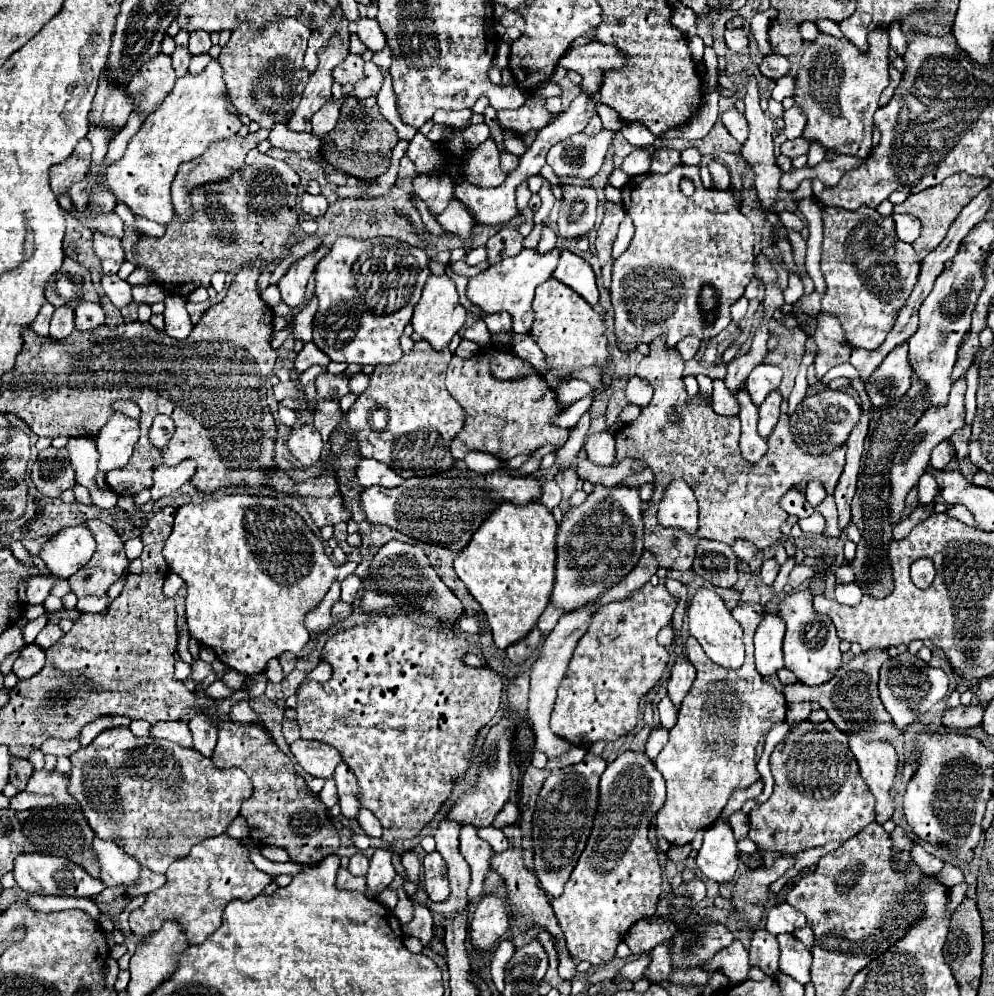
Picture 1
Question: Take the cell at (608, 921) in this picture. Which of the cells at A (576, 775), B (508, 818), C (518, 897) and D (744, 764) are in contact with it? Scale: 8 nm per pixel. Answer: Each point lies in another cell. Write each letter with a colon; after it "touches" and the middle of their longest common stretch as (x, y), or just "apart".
A: touches (588, 837)
B: apart
C: touches (560, 930)
D: touches (665, 787)

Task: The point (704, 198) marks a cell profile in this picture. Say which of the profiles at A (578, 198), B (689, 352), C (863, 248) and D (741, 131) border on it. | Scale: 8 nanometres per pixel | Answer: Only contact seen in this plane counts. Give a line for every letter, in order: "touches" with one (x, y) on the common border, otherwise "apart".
A: apart
B: touches (687, 336)
C: apart
D: apart

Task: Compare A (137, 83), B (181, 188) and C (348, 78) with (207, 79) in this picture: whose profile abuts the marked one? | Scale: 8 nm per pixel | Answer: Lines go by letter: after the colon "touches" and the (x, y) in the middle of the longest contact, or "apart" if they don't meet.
A: touches (162, 99)
B: touches (191, 160)
C: apart

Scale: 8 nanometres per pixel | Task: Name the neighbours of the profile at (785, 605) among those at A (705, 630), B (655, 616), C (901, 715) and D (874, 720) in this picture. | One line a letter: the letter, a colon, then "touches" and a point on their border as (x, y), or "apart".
A: apart
B: apart
C: apart
D: touches (822, 683)

